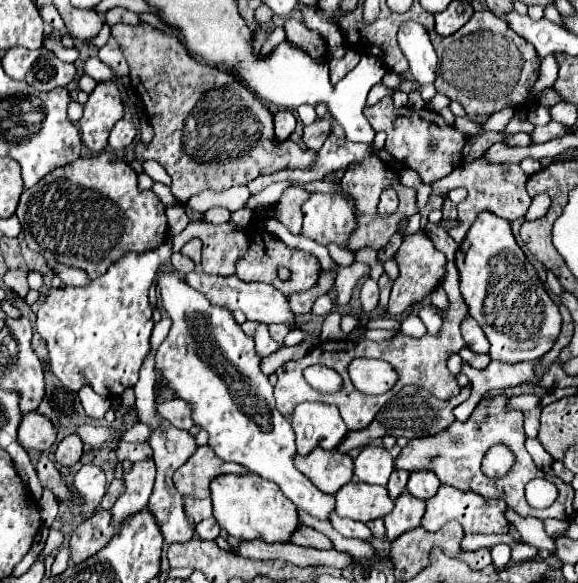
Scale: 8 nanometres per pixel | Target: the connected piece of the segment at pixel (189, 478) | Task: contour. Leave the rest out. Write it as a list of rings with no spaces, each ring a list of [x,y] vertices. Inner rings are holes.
[[[199,446],[195,454],[175,472],[175,486],[183,496],[207,498],[209,496],[209,480],[219,474],[245,474],[245,468],[239,464],[227,464],[217,458],[209,446]]]

